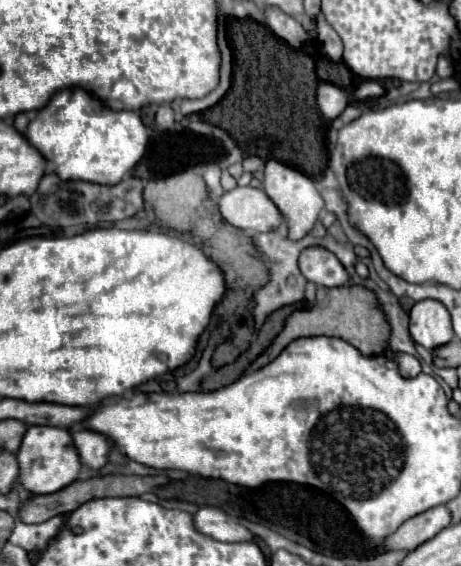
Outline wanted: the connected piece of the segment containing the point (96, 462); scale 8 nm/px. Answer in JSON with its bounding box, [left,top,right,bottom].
[72,428,110,470]

